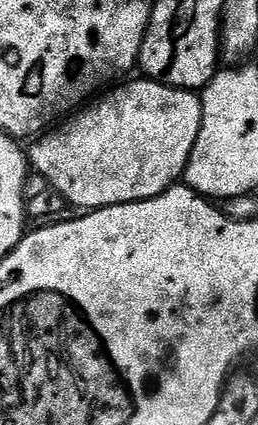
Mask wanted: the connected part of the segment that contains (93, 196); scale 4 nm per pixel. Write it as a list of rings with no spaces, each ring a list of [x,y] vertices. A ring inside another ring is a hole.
[[[149,78],[137,79],[119,83],[110,90],[115,92],[107,91],[101,97],[103,100],[99,104],[83,107],[65,122],[37,137],[36,142],[31,143],[34,145],[28,148],[29,167],[33,171],[35,168],[58,191],[67,205],[78,210],[93,210],[151,200],[183,179],[192,146],[196,146],[200,134],[202,97],[189,88],[173,88]]]

